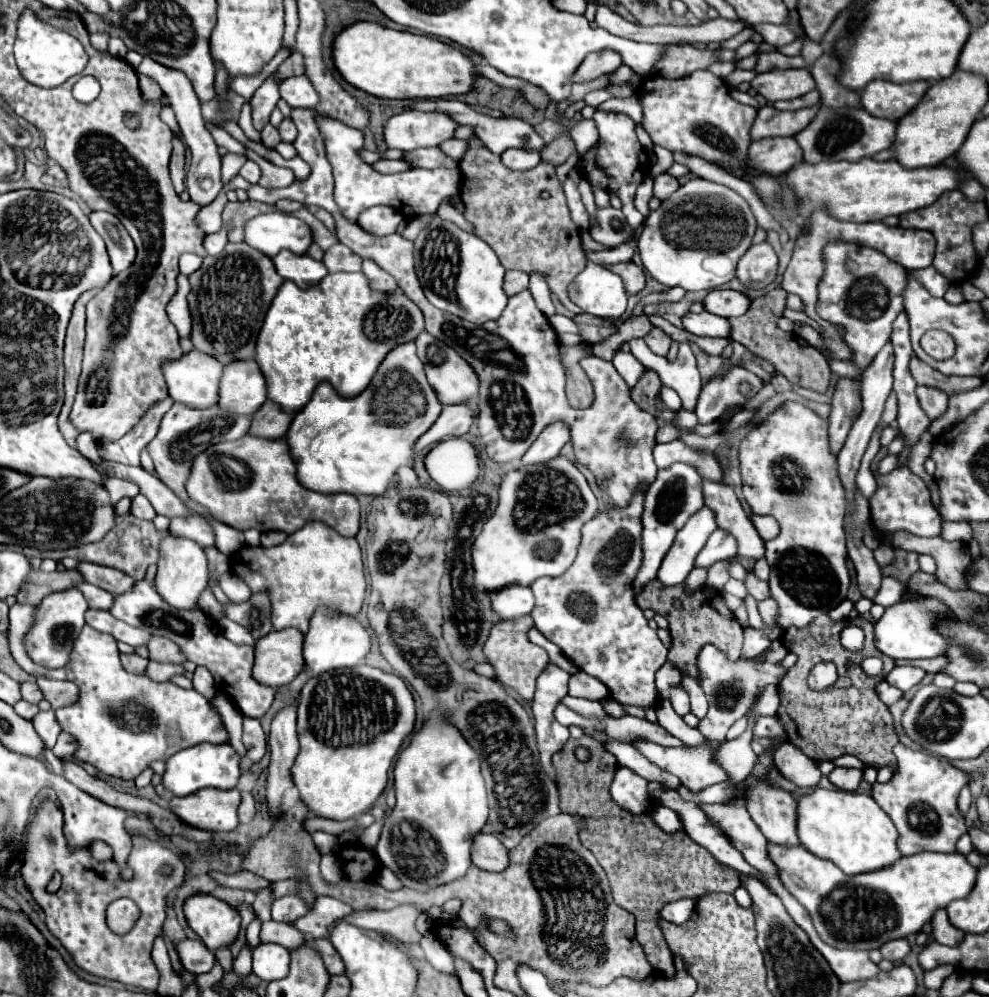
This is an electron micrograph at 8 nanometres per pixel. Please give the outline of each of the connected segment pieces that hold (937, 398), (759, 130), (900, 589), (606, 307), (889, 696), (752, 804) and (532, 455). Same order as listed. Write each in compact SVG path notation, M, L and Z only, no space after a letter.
M918 387L916 393L918 393L922 409L926 411L926 415L932 421L936 421L940 415L946 413L946 409L948 409L948 397L942 391L930 389L930 387Z
M772 105L760 107L758 115L754 119L754 125L750 129L750 139L758 141L758 139L766 139L766 137L792 137L798 131L802 131L802 127L806 127L806 123L810 123L810 119L814 119L818 107L808 107L808 109L800 109L800 111L778 111Z
M882 577L882 587L878 591L878 595L872 599L872 603L880 603L882 607L892 607L896 603L900 603L906 595L906 585L898 583L898 579L894 577Z
M588 261L586 269L572 281L570 299L586 313L620 319L626 311L626 289L622 279Z
M882 681L882 683L878 685L878 697L890 707L892 703L896 703L896 701L902 697L902 691L896 689L896 687L892 687L892 685L888 685L886 681Z
M770 753L760 755L752 775L742 783L742 787L746 787L746 809L748 809L750 817L754 819L754 823L764 833L766 841L770 841L774 845L786 845L786 847L800 845L796 801L794 801L794 797L790 793L786 793L786 791L782 791L778 787L770 787L770 783L766 783L766 771L770 767L772 767L772 755Z
M552 423L548 425L540 437L532 443L532 447L522 457L522 465L536 465L536 463L548 463L554 457L560 455L560 449L570 441L570 433L566 423Z

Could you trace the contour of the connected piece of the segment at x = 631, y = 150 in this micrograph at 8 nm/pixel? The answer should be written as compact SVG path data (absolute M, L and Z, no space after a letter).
M596 111L594 113L594 121L598 125L600 131L600 139L594 147L590 147L584 155L578 155L578 169L582 171L584 179L594 187L594 189L604 189L608 193L616 193L622 199L623 210L627 208L628 224L633 229L632 237L627 241L630 242L634 238L634 234L641 225L644 217L642 214L637 216L638 211L634 207L634 193L638 189L638 185L644 179L646 173L646 165L648 161L642 161L642 145L636 139L634 133L634 121L628 115L622 113L604 113L604 111Z

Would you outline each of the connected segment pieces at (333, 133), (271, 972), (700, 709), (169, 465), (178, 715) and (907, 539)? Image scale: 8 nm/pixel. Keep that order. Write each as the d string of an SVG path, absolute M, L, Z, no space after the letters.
M320 113L316 119L316 125L324 139L326 157L332 165L332 173L334 173L334 181L336 181L334 183L334 201L336 201L340 213L350 223L356 223L356 219L362 211L376 207L374 203L388 205L388 207L400 211L404 217L434 213L444 199L448 199L460 191L460 183L462 183L460 171L410 169L410 171L402 171L402 173L384 175L360 157L360 151L364 149L364 133L360 129L348 127L348 125L340 123L338 119L332 119L332 117L320 115Z
M260 943L252 955L252 971L264 981L284 979L290 971L290 951L276 943Z
M684 677L684 679L682 679L682 685L690 691L692 713L694 713L698 719L702 719L702 717L708 713L708 701L706 701L706 695L704 695L700 683L694 681L694 679L690 679L690 677Z
M174 403L172 409L162 417L156 437L148 443L148 453L156 465L156 473L180 499L186 497L186 481L192 473L194 459L208 447L224 441L234 441L246 435L250 427L250 415L230 415L218 407L190 409L182 403Z
M14 603L10 607L10 625L8 625L10 653L12 653L14 661L26 673L30 673L34 677L72 681L78 685L80 699L70 707L56 709L56 719L62 727L62 731L76 737L78 747L76 747L74 757L80 763L88 763L106 775L130 781L134 777L138 777L152 761L156 761L156 759L166 761L180 749L194 747L198 743L216 743L218 745L218 743L228 741L228 733L222 727L218 715L212 711L208 701L198 691L186 691L172 683L156 683L146 673L132 675L132 673L124 671L124 667L120 665L120 651L118 651L116 639L110 637L108 633L100 633L100 631L92 629L90 625L86 625L84 633L80 633L80 637L74 641L74 651L64 669L44 669L40 665L34 665L34 661L24 653L24 647L22 647L22 637L28 633L32 623L30 613L32 613L32 607L26 603Z
M904 531L902 535L892 535L892 545L934 557L938 567L936 577L952 589L966 589L966 581L962 579L962 575L970 563L970 551L962 541L946 541L940 535L918 537Z

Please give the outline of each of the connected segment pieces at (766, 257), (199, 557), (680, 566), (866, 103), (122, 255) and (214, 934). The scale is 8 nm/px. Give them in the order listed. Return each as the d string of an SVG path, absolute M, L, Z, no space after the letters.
M768 243L752 245L746 255L738 261L736 277L742 285L762 289L774 283L778 271L778 257Z
M172 535L162 539L154 587L156 591L160 591L162 599L168 605L176 605L178 609L186 609L186 611L198 609L198 597L206 589L208 582L208 560L200 545L194 545L188 539L174 539Z
M702 507L698 513L694 513L688 523L678 531L674 545L666 553L658 571L658 579L664 585L678 585L686 581L698 553L702 551L706 539L716 527L718 525L714 519L714 511L710 507Z
M876 79L874 83L868 83L860 91L860 101L870 115L898 121L902 115L906 115L918 105L926 89L928 89L928 83L922 83L922 81L898 85L884 79Z
M92 211L88 217L92 227L96 229L96 233L104 239L108 247L114 273L120 273L126 267L130 267L130 263L136 257L136 247L128 231L124 229L124 225L118 221L118 217L108 211Z
M196 893L188 897L184 901L184 915L188 925L212 951L222 945L230 945L240 929L238 911L214 895Z

